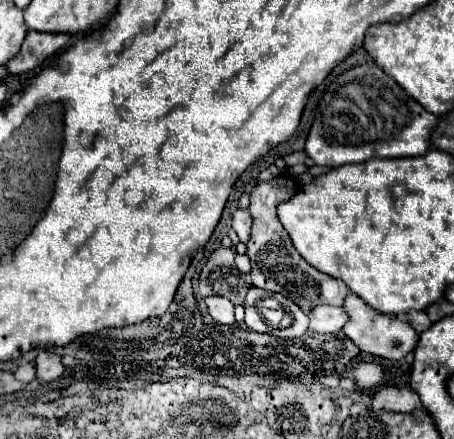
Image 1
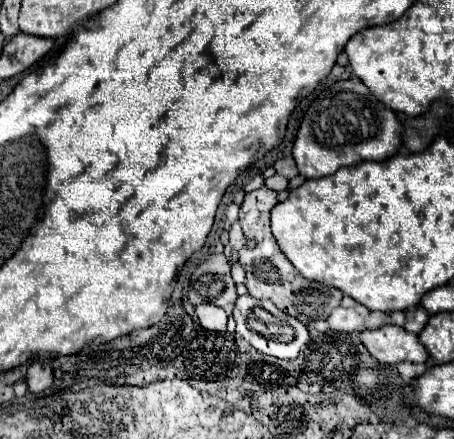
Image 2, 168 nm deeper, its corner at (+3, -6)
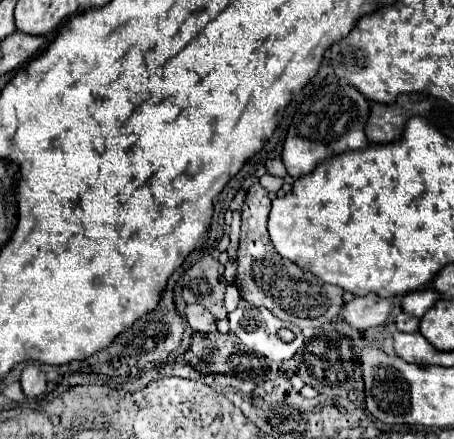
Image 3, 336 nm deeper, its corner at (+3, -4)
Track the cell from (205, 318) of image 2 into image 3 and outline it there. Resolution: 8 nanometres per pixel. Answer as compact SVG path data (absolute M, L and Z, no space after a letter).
M188 304L186 306L186 318L188 318L188 324L196 330L196 332L214 332L216 330L216 316L200 306L200 304Z

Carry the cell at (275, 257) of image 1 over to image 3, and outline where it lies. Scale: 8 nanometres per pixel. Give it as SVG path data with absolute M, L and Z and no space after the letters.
M254 184L248 194L242 208L242 232L240 232L240 246L238 246L238 276L236 286L240 290L240 296L246 298L250 304L264 306L270 312L274 312L278 318L292 318L292 324L296 324L300 330L304 328L318 328L332 318L338 316L344 290L332 284L322 282L310 272L300 270L294 262L282 260L280 254L274 250L266 222L270 214L270 198L268 192Z

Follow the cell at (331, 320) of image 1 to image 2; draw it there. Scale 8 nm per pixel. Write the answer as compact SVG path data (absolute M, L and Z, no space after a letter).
M356 304L354 308L336 308L328 316L328 324L334 332L362 332L366 330L366 316L370 314L368 308L362 304Z

